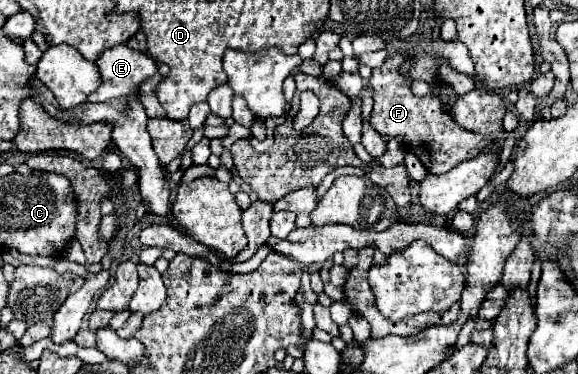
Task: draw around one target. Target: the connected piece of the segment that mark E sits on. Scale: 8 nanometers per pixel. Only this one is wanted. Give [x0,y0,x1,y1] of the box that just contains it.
[89,44,157,102]

